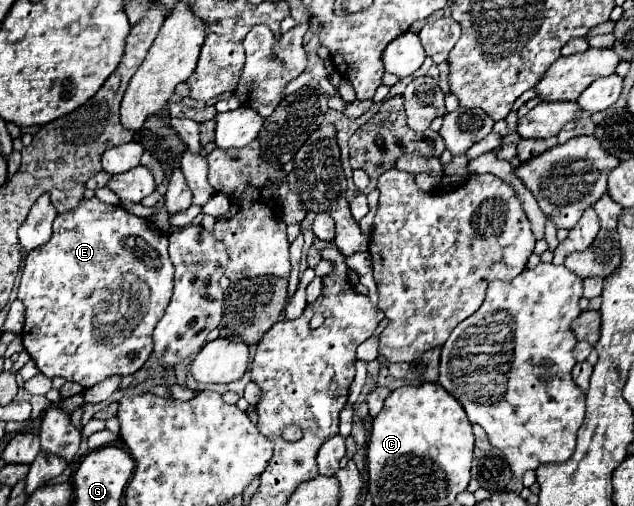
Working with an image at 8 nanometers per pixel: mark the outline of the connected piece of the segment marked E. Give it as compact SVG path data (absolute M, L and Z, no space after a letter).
M97 198L81 200L73 210L57 214L51 240L25 260L19 284L19 300L27 308L23 346L45 376L61 376L83 388L115 374L129 376L147 362L153 350L153 328L163 318L171 292L173 264L167 256L167 236L151 220L139 218L119 204L103 204Z

